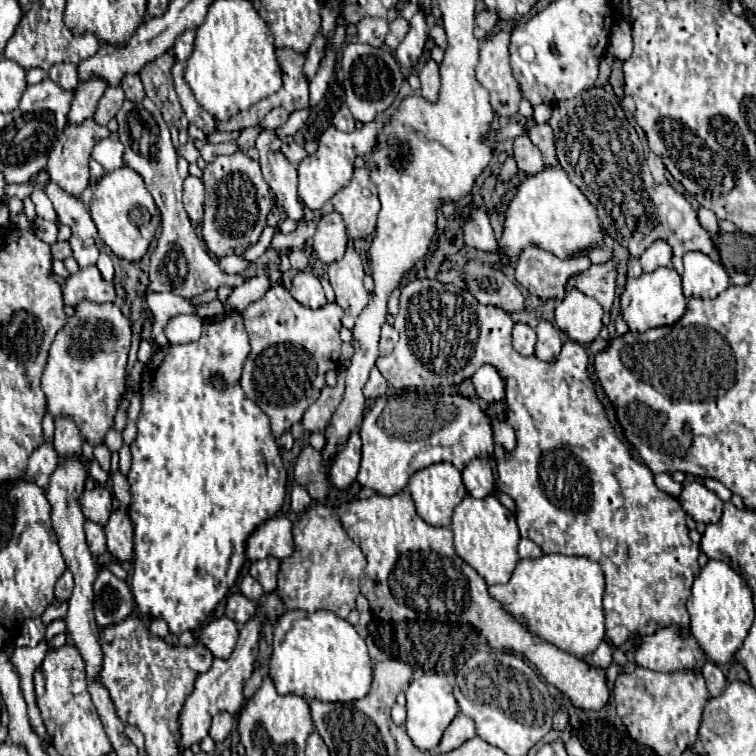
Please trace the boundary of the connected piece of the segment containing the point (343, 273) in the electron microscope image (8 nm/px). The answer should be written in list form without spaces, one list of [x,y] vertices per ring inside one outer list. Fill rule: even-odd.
[[[352,242],[340,262],[328,266],[330,286],[336,294],[336,304],[342,307],[342,325],[350,330],[360,313],[370,304],[370,296],[364,288],[364,268],[360,256],[354,252]]]

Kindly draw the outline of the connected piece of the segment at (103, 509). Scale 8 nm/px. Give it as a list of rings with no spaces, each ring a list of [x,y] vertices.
[[[96,486],[80,496],[80,504],[86,520],[92,520],[96,524],[106,524],[112,512],[112,494],[104,486]]]

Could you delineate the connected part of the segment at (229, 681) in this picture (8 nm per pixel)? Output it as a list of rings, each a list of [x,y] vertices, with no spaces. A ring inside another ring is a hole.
[[[276,592],[272,594],[266,594],[262,600],[260,600],[260,606],[258,606],[258,612],[252,620],[248,620],[242,630],[240,630],[240,640],[232,652],[230,658],[226,660],[214,660],[212,668],[204,674],[200,674],[196,678],[196,684],[194,684],[194,690],[190,692],[188,700],[184,702],[184,708],[180,710],[180,716],[178,716],[178,724],[180,724],[180,740],[178,740],[178,748],[180,750],[186,750],[190,748],[192,744],[198,744],[202,742],[206,736],[208,736],[208,728],[210,728],[210,720],[214,714],[226,710],[230,714],[236,714],[240,712],[242,704],[244,704],[244,684],[248,680],[248,676],[252,676],[252,670],[254,670],[254,662],[258,660],[258,636],[260,636],[260,624],[262,624],[262,616],[266,616],[268,620],[276,622],[278,616],[284,612],[284,606],[280,602],[280,598],[276,596]]]

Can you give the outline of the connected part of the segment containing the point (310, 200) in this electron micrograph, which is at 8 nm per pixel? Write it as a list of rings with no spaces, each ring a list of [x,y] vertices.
[[[372,120],[364,124],[360,130],[354,132],[340,132],[334,126],[330,126],[318,140],[318,150],[310,156],[304,158],[298,166],[298,196],[308,206],[310,210],[320,210],[340,188],[344,188],[354,172],[354,158],[356,156],[366,156],[376,150],[376,140],[380,136],[380,128],[384,128],[384,122]]]

